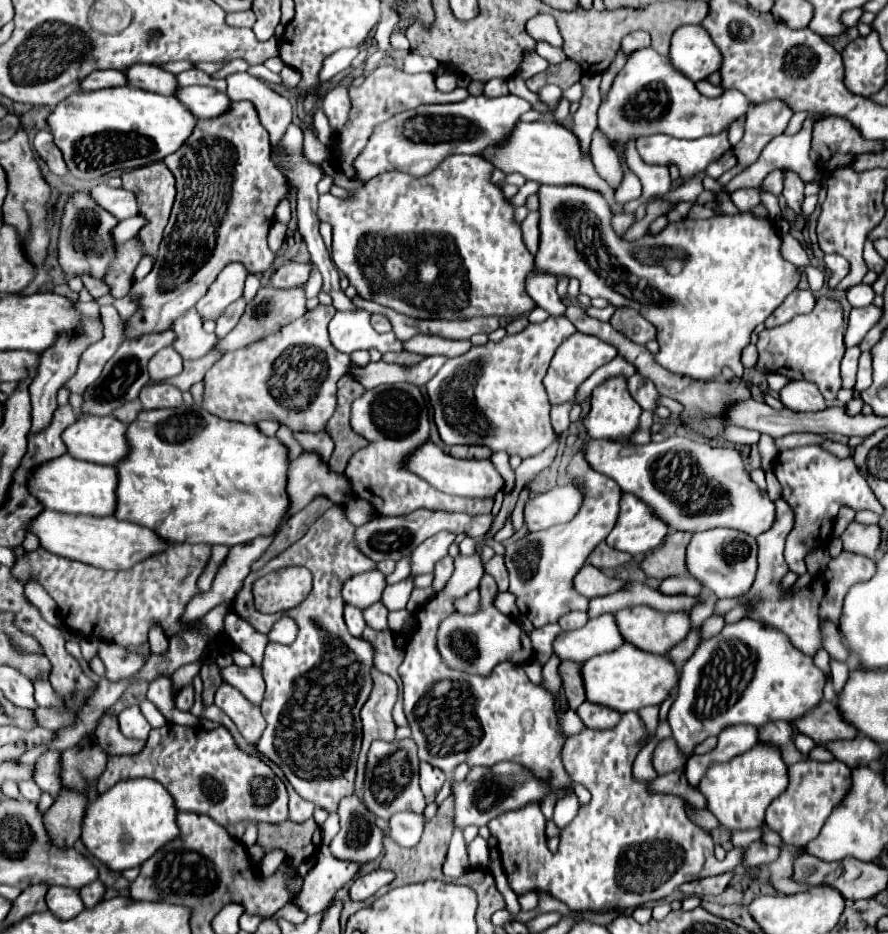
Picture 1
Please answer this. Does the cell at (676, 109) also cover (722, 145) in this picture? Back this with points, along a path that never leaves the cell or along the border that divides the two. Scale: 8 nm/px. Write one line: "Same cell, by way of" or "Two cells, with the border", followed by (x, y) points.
Two cells, with the border (646, 135), (665, 133), (678, 139), (699, 139), (705, 136), (717, 135), (723, 132), (723, 130), (729, 129)

